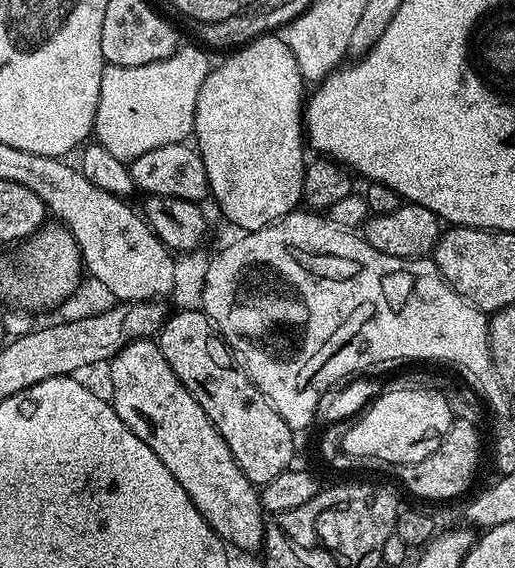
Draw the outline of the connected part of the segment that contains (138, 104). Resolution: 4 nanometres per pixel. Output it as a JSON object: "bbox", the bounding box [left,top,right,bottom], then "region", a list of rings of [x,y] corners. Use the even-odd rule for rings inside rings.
{"bbox":[93,45,212,160],"region":[[[179,45],[171,58],[152,64],[103,65],[93,133],[97,145],[108,148],[112,156],[133,160],[164,144],[185,143],[193,135],[196,100],[212,69],[211,55],[201,45],[193,45]]]}

